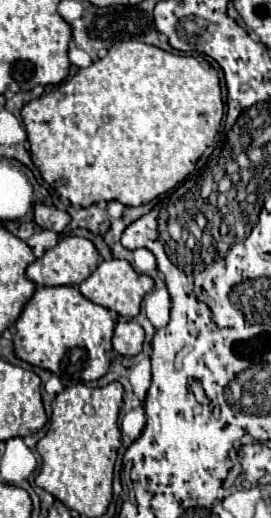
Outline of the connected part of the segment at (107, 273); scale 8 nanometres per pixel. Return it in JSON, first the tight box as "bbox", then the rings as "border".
{"bbox":[80,259,154,319],"border":[[[112,259],[112,261],[104,261],[102,265],[98,265],[98,269],[80,285],[80,291],[86,299],[90,299],[90,301],[94,301],[94,303],[98,303],[110,311],[116,311],[122,317],[134,319],[140,313],[140,305],[142,305],[144,295],[152,287],[154,287],[152,277],[136,273],[132,269],[132,265],[124,259]]]}

